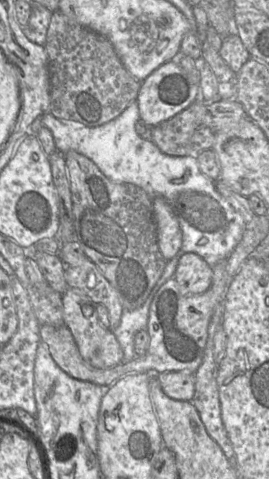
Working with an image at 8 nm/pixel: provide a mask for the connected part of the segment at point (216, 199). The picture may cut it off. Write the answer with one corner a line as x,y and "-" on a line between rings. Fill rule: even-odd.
136,100
131,102
116,118
96,127
88,127
75,121
56,119
48,112
40,117
42,126
51,132
56,149
63,155
68,151
80,153
91,160
109,180
136,185
151,198
162,197
169,204
178,220
182,234
180,250
183,253
195,253
211,267
226,261
242,239
245,230
242,216
216,190
215,181
200,172
195,155
168,156
163,154
151,140
142,139
135,133
134,125
138,119
139,112

